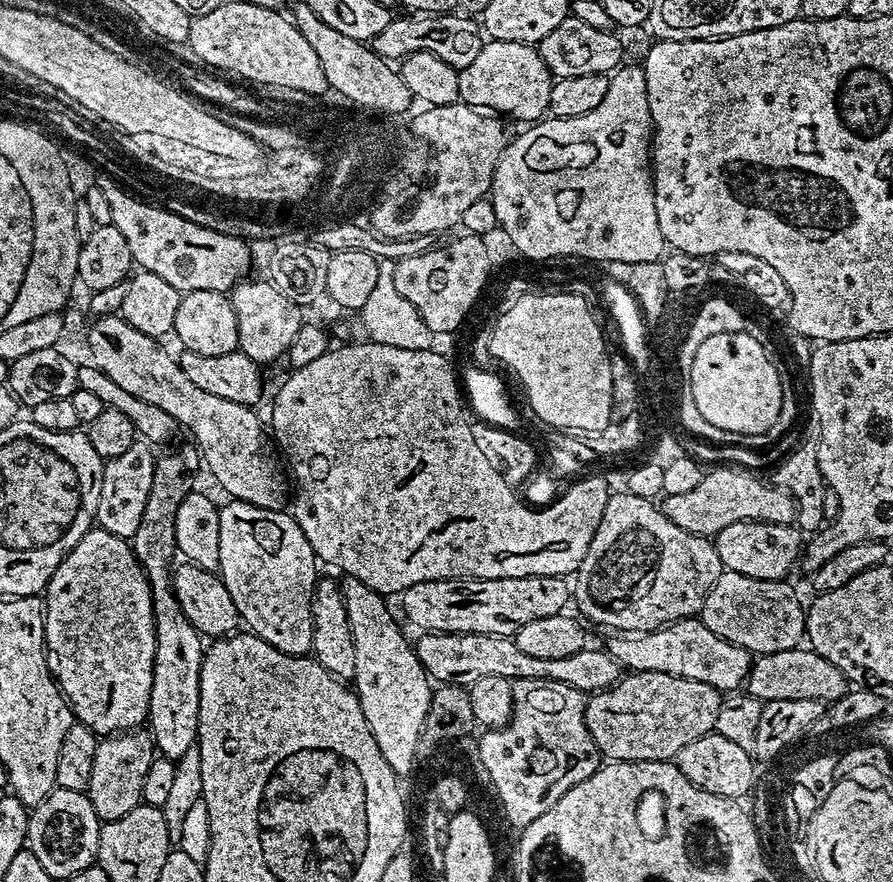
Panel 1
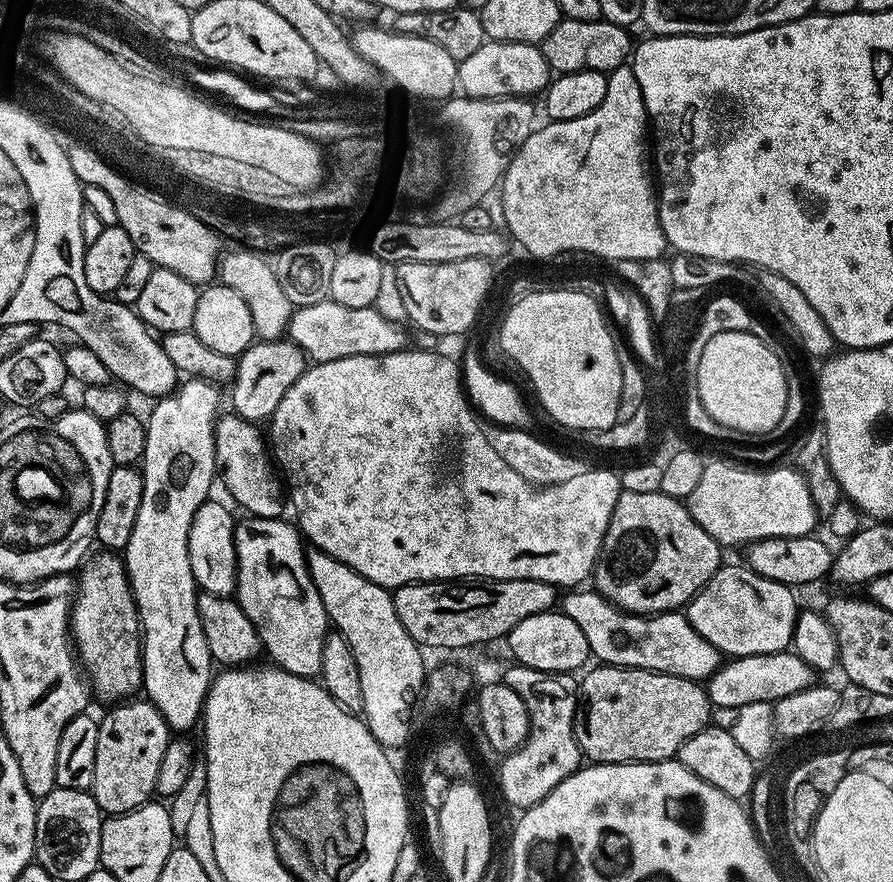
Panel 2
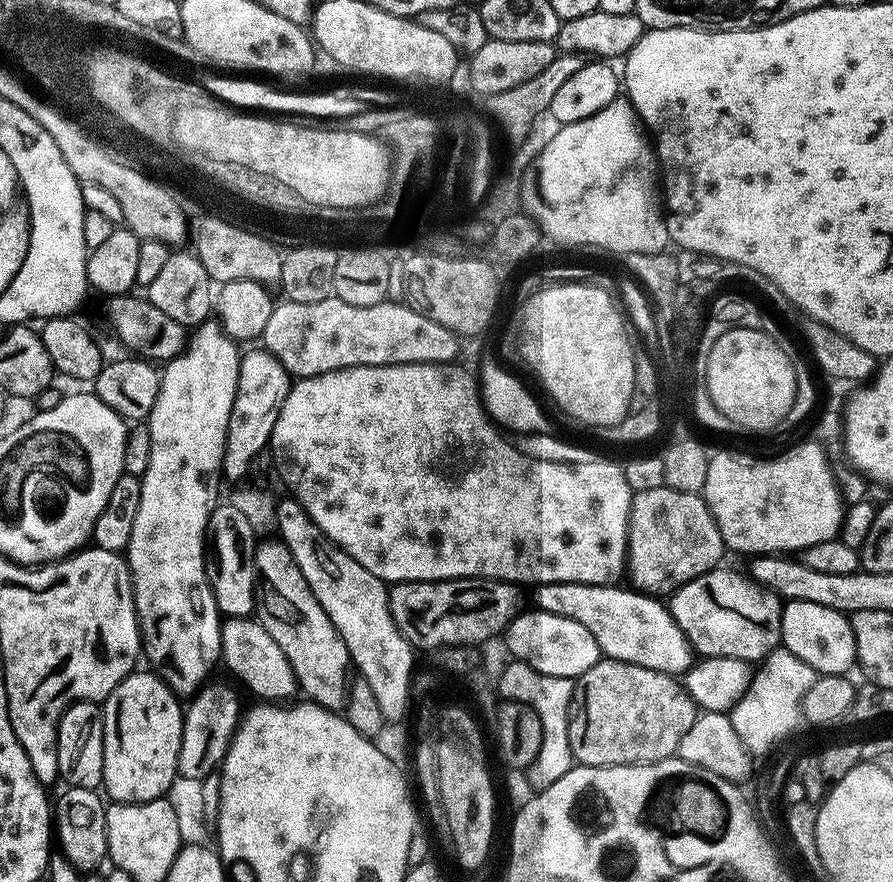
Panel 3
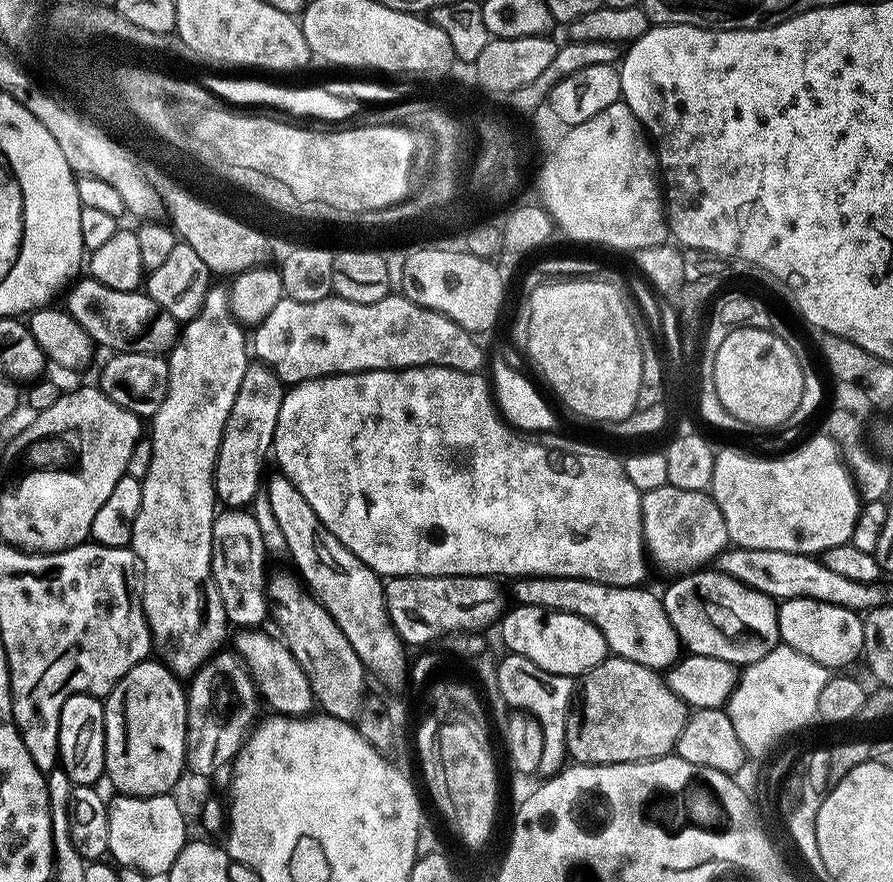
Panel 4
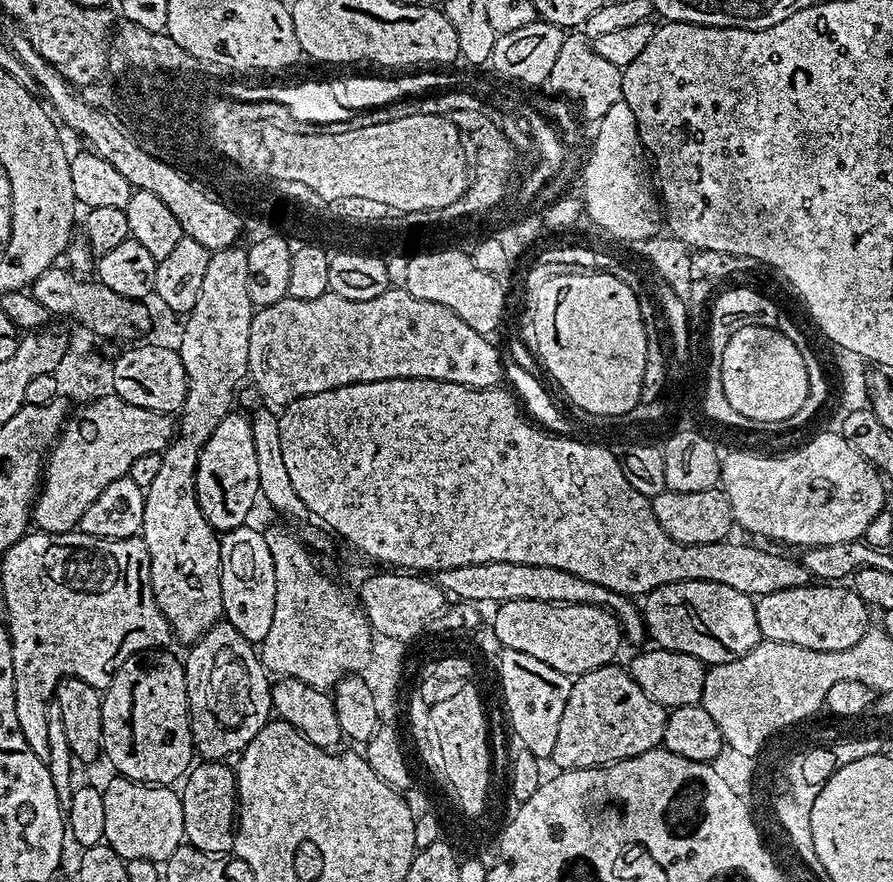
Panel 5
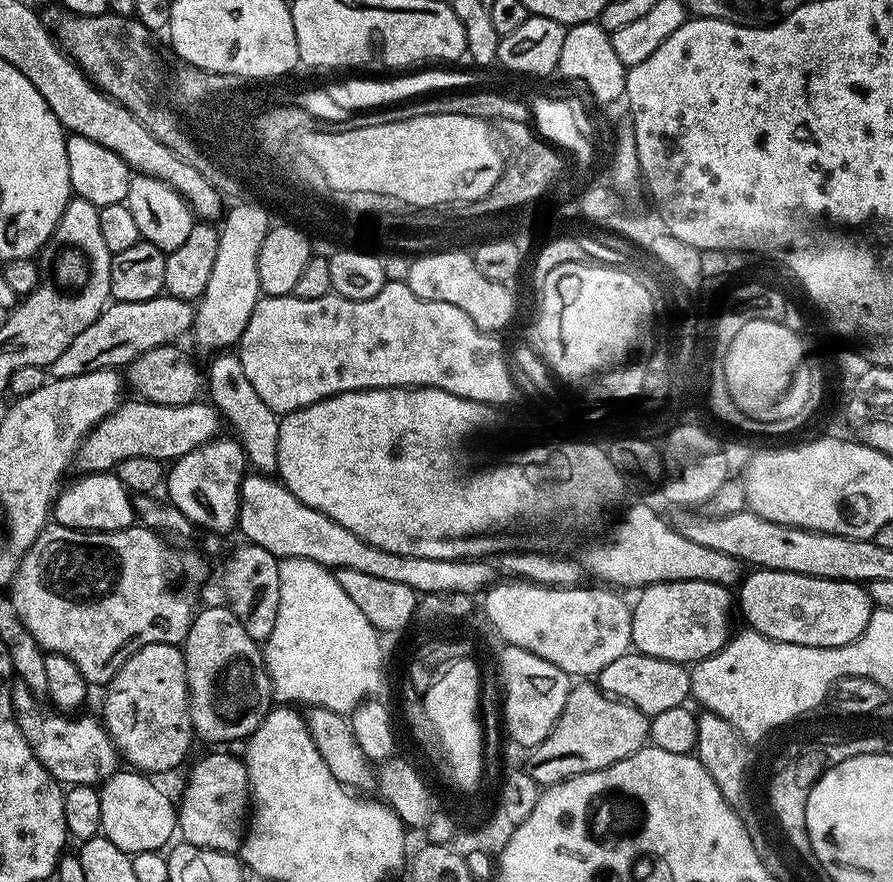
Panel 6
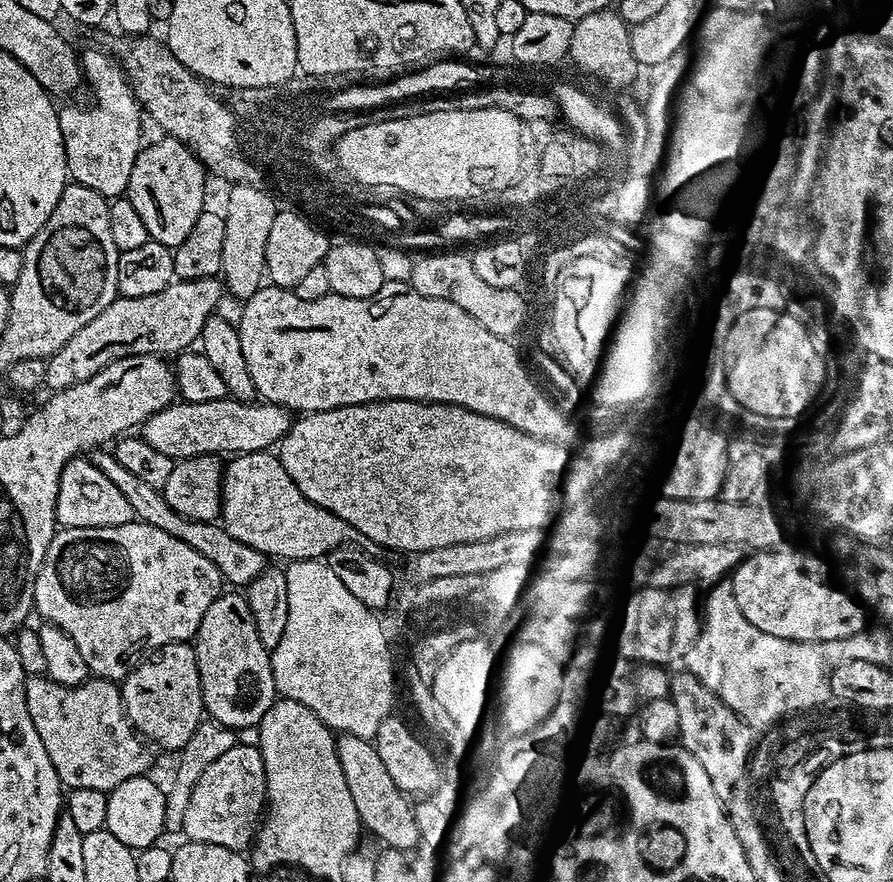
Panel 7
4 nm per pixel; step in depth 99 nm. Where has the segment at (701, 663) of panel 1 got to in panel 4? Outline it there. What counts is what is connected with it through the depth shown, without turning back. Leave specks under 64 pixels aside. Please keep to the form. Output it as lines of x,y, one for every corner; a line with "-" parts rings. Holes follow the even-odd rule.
521,576
513,579
512,596
517,605
525,604
535,608
547,608
553,612
569,612
575,616
581,616
589,620
606,638
608,650
611,655
621,656
630,662
638,662
642,666
653,670
667,670
681,659
682,645
678,634
672,629
668,615
659,595
647,592
647,587
634,588
609,588
606,584
579,580
578,578
566,578
565,576

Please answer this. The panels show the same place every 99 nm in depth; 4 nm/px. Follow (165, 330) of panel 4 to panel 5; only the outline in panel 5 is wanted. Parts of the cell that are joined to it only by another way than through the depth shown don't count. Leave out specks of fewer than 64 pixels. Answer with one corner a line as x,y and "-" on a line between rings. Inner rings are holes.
60,267
47,268
30,285
30,295
42,302
49,314
53,317
73,316
86,331
96,336
106,336
110,340
120,340
123,336
147,337
144,335
152,328
152,312
144,300
131,300
122,294
114,294
114,290
100,283
99,279
79,280
75,271

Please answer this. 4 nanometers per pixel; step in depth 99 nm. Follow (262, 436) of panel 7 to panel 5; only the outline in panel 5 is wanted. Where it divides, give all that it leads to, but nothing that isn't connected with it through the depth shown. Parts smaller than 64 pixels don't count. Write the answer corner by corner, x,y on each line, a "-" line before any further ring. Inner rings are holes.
114,394
89,399
81,403
80,409
73,411
64,421
60,435
56,437
46,456
42,468
42,483
38,495
30,508
30,516
35,527
42,532
71,532
79,525
82,514
118,478
127,476
134,458
142,458
147,452
163,453
174,435
174,420
171,415
154,410
142,410
142,406
130,406

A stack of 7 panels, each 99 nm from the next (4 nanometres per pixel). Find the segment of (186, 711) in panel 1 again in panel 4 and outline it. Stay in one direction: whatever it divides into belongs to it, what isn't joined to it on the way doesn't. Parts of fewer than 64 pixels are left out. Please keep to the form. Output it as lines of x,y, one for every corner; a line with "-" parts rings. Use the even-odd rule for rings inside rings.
209,287
205,294
204,305
200,313
187,321
179,333
178,339
167,353
168,361
168,393
162,402
162,406
151,417
152,437
152,457
150,458
150,470
144,475
142,481
142,506
138,510
138,518
134,518
134,530
132,531
132,543
130,545
136,554
139,571
142,573
142,591
140,594
140,605
144,607
144,617
148,623
148,629
152,631
152,646
155,655
160,663
164,664
181,678
191,678
204,663
215,655
221,647
224,635
230,631
230,625
226,618
226,610
222,606
222,598
216,589
216,583
212,577
212,523
218,515
218,501
216,499
216,487
214,485
214,471
216,467
216,454
218,446
222,442
222,430
226,426
226,418
230,418
230,406
234,406
234,398
238,398
238,386
242,386
242,378
246,374
250,363
250,344
246,339
246,332
236,315
232,313
231,298
229,289

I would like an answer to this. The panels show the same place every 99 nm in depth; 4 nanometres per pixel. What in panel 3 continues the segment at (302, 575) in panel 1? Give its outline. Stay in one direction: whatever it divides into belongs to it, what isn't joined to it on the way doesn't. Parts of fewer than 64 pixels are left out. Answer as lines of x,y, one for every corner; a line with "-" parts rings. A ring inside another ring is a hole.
273,538
273,540
266,541
265,544
264,541
257,543
256,574
259,587
262,589
262,608
264,604
265,610
276,619
265,619
263,621
264,628
270,634
270,638
274,638
274,642
278,642
282,654
286,656
286,662
294,670
297,685
302,689
302,692
308,695
305,697
311,703
320,704
324,708
333,710
343,709
346,699
346,685
350,680
348,677
350,661
346,642
342,642
338,630
334,630
334,622
330,622
326,610
322,610
322,606
318,606
318,598
314,598
306,578
302,578
302,570
298,570
298,562
294,562
290,550
279,539

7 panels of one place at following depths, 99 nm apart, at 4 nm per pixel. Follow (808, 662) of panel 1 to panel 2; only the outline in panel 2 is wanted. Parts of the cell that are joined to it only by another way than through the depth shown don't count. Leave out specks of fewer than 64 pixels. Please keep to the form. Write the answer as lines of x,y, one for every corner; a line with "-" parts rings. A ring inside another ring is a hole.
791,650
757,656
738,656
721,663
716,673
708,677
706,691
709,700
720,710
735,710
750,702
775,702
786,694
798,694
814,683
814,669

